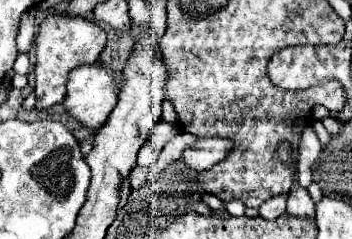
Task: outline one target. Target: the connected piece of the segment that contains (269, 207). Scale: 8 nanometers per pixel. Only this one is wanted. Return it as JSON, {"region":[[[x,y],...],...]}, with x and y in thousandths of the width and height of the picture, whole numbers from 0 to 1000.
{"region":[[[781,816],[781,824],[770,824],[764,841],[753,841],[753,849],[736,866],[736,900],[741,900],[747,916],[759,916],[759,925],[787,916],[793,900],[810,891],[810,841],[815,841],[810,816]]]}

